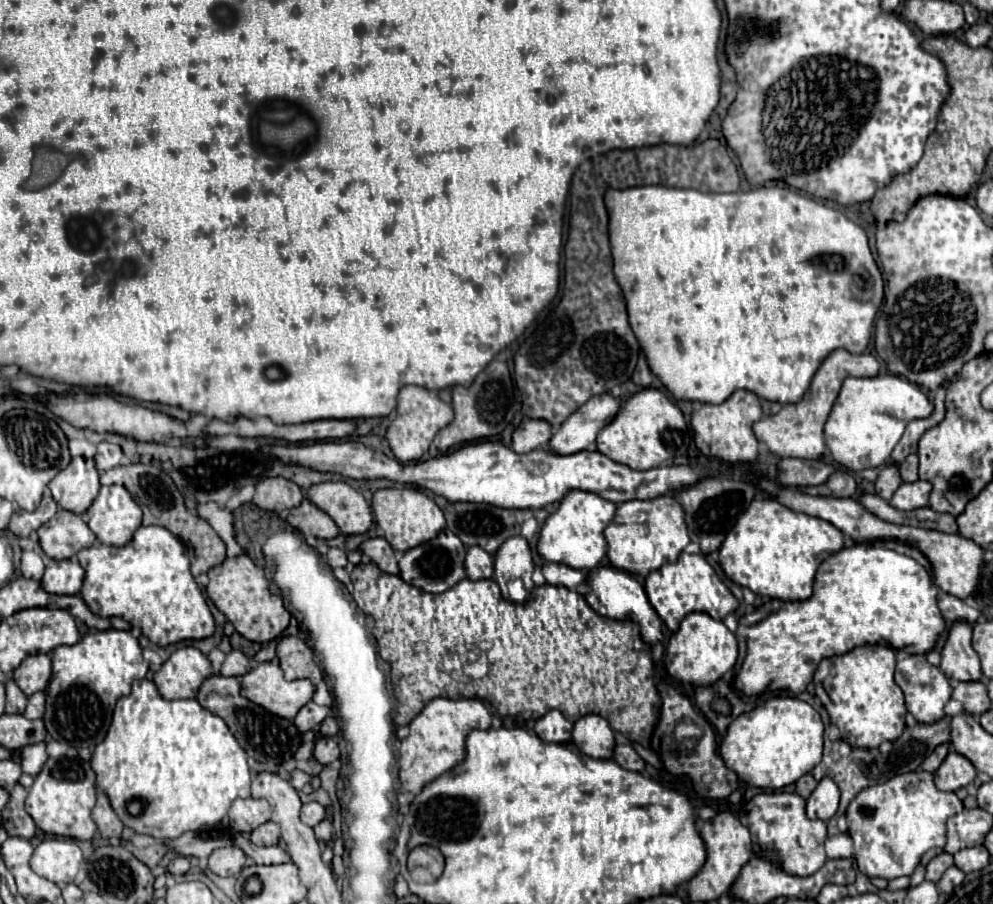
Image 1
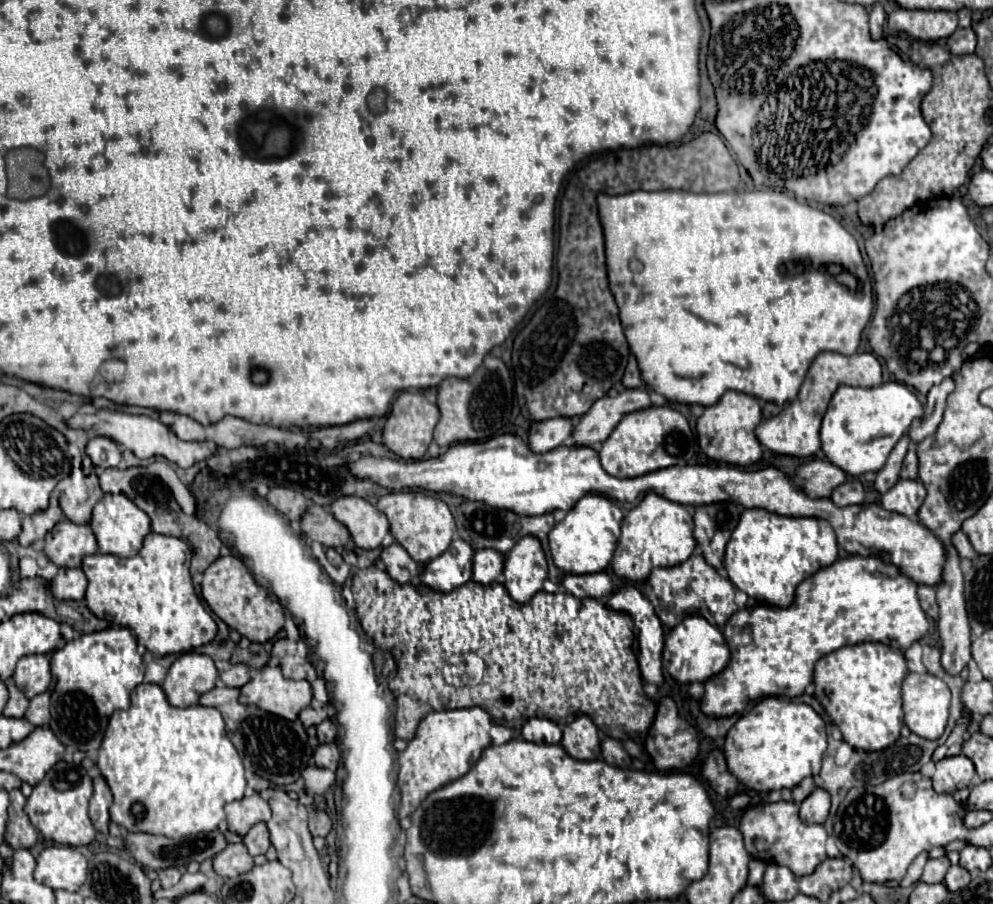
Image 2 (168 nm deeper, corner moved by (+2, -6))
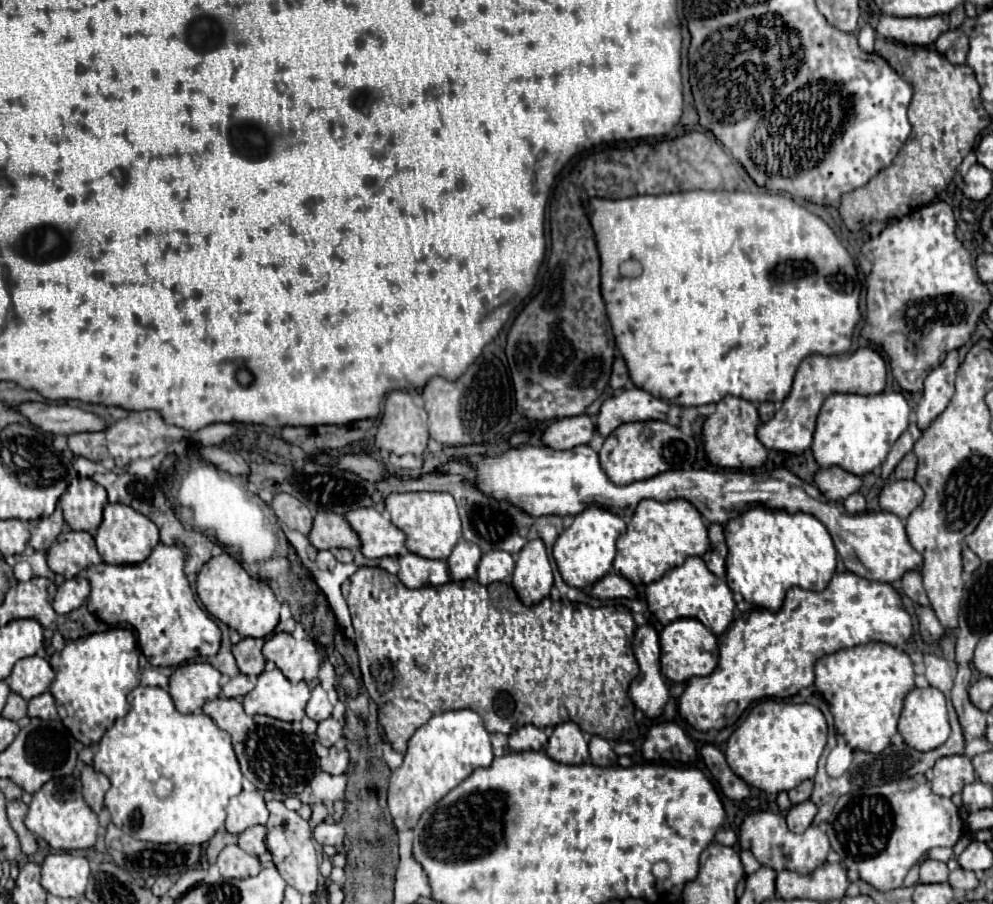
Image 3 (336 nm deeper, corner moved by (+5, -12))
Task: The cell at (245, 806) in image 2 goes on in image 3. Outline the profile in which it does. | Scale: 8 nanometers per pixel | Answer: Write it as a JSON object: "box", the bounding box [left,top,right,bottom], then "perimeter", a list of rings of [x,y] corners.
{"box":[226,791,268,835],"perimeter":[[[242,791],[232,797],[226,807],[226,815],[226,829],[234,835],[240,835],[252,825],[266,825],[268,821],[268,809],[258,791]]]}

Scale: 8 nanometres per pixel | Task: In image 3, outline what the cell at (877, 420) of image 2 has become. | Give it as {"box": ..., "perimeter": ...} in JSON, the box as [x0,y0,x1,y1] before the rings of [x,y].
{"box":[812,393,910,475],"perimeter":[[[878,393],[878,395],[830,395],[818,415],[818,425],[812,441],[812,453],[820,467],[842,467],[852,475],[866,475],[880,467],[896,443],[896,439],[908,429],[910,405],[902,393]]]}

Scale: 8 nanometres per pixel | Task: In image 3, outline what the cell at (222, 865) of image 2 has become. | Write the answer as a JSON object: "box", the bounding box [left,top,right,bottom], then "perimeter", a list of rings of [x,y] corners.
{"box":[216,845,260,879],"perimeter":[[[228,845],[220,851],[216,861],[220,875],[224,879],[244,879],[254,877],[260,871],[260,861],[248,853],[244,853],[238,845]]]}

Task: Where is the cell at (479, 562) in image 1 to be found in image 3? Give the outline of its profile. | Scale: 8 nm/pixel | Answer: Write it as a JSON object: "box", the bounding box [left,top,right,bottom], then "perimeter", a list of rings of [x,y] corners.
{"box":[478,551,514,585],"perimeter":[[[488,551],[482,555],[478,563],[478,583],[490,585],[496,581],[504,581],[514,571],[514,559],[506,551]]]}

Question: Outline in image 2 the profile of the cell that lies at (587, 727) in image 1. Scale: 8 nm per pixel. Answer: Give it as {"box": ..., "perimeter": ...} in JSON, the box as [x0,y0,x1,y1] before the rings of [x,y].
{"box":[561,715,601,759],"perimeter":[[[579,715],[573,723],[569,723],[563,729],[561,747],[571,755],[573,759],[599,759],[601,747],[599,747],[599,735],[597,727],[587,715]]]}

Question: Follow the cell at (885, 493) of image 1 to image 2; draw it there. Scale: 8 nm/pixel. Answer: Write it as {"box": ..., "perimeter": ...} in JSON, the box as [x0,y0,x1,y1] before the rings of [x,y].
{"box":[875,433,911,493],"perimeter":[[[905,433],[903,439],[899,439],[899,443],[893,447],[893,451],[891,451],[887,463],[883,465],[883,469],[877,473],[875,489],[877,489],[879,493],[889,491],[889,489],[897,483],[899,471],[901,471],[901,463],[903,463],[903,459],[905,459],[905,453],[907,453],[907,447],[909,447],[909,445],[911,445],[911,439],[909,439],[909,435]]]}

